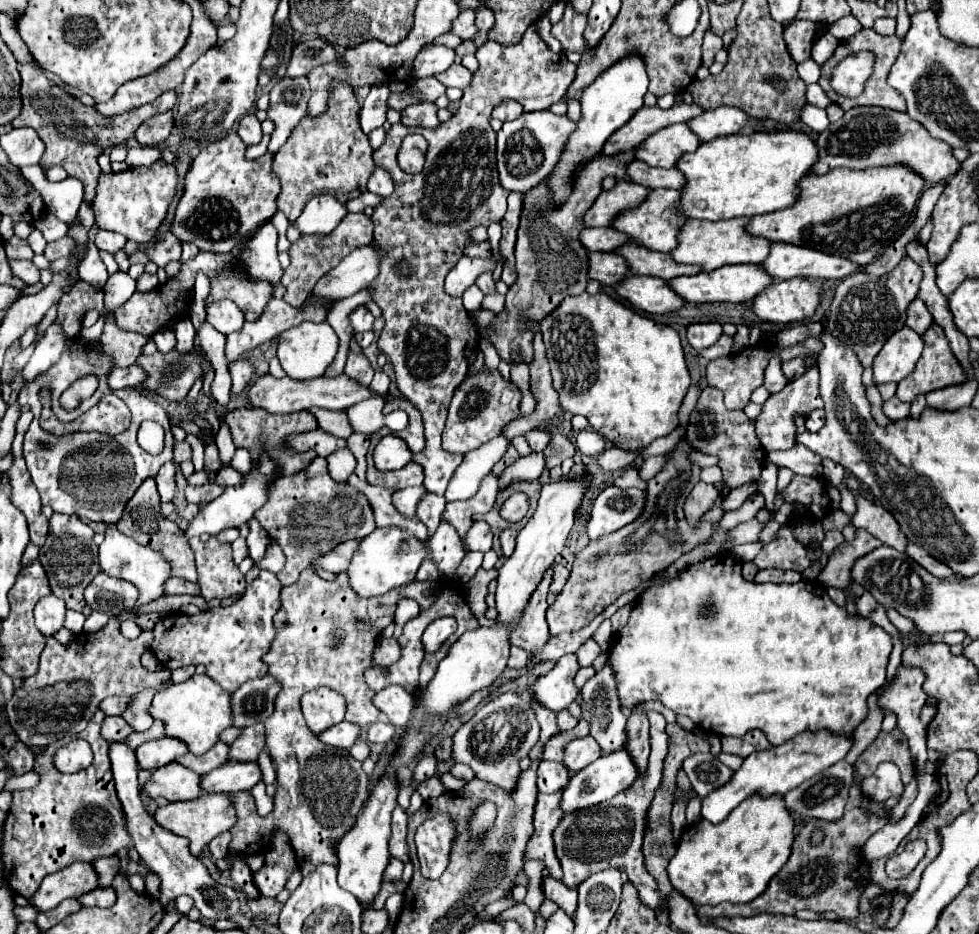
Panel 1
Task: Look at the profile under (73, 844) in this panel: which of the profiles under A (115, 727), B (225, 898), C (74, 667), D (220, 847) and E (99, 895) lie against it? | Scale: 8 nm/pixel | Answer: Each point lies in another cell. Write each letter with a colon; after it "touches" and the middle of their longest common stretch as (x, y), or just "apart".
A: touches (100, 733)
B: touches (117, 796)
C: touches (88, 722)
D: apart
E: apart

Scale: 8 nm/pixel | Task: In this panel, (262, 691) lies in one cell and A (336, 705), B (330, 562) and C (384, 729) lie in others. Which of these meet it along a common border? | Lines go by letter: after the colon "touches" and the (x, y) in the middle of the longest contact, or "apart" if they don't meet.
A: apart
B: apart
C: apart

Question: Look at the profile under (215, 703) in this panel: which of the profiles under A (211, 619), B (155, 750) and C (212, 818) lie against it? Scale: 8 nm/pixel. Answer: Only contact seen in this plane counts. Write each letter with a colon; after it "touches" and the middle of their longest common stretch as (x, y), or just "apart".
A: touches (217, 684)
B: touches (178, 740)
C: apart

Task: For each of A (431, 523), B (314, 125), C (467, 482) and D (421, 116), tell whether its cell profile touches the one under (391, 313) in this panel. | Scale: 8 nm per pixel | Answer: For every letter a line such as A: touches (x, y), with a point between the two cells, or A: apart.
A: touches (436, 493)
B: touches (372, 157)
C: touches (452, 475)
D: touches (420, 125)

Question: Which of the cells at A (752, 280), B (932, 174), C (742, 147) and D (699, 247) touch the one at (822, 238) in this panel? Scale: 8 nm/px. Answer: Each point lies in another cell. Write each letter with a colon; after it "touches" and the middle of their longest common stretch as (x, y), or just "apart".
A: apart
B: touches (872, 167)
C: touches (785, 206)
D: touches (754, 236)

